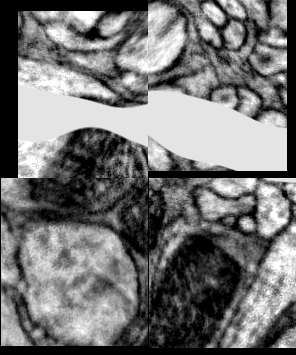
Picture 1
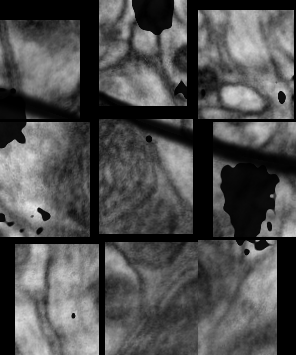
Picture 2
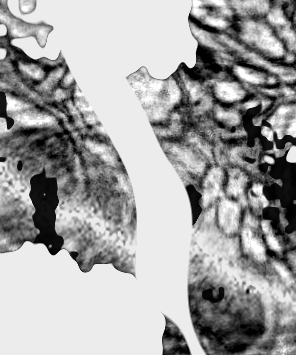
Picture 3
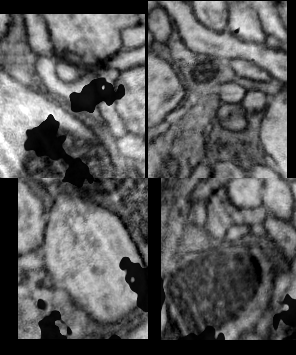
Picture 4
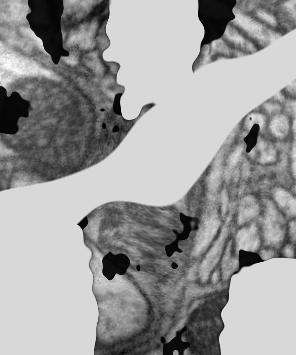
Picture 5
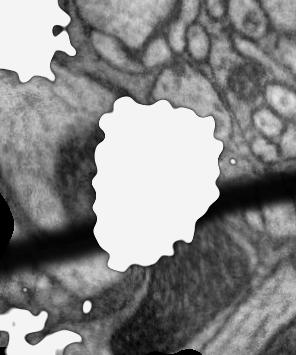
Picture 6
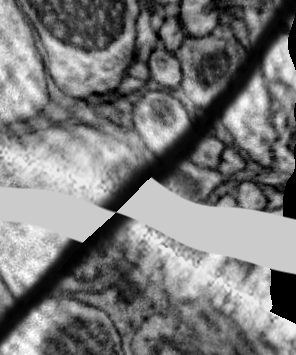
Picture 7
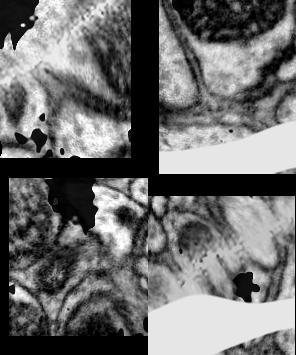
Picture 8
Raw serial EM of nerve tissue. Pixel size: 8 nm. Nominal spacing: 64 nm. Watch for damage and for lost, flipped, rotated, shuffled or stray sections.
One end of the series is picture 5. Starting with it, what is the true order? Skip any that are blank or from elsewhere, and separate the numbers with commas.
5, 4, 3, 6, 1, 2, 8, 7

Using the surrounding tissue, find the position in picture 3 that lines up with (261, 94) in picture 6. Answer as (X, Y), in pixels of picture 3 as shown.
(220, 72)

